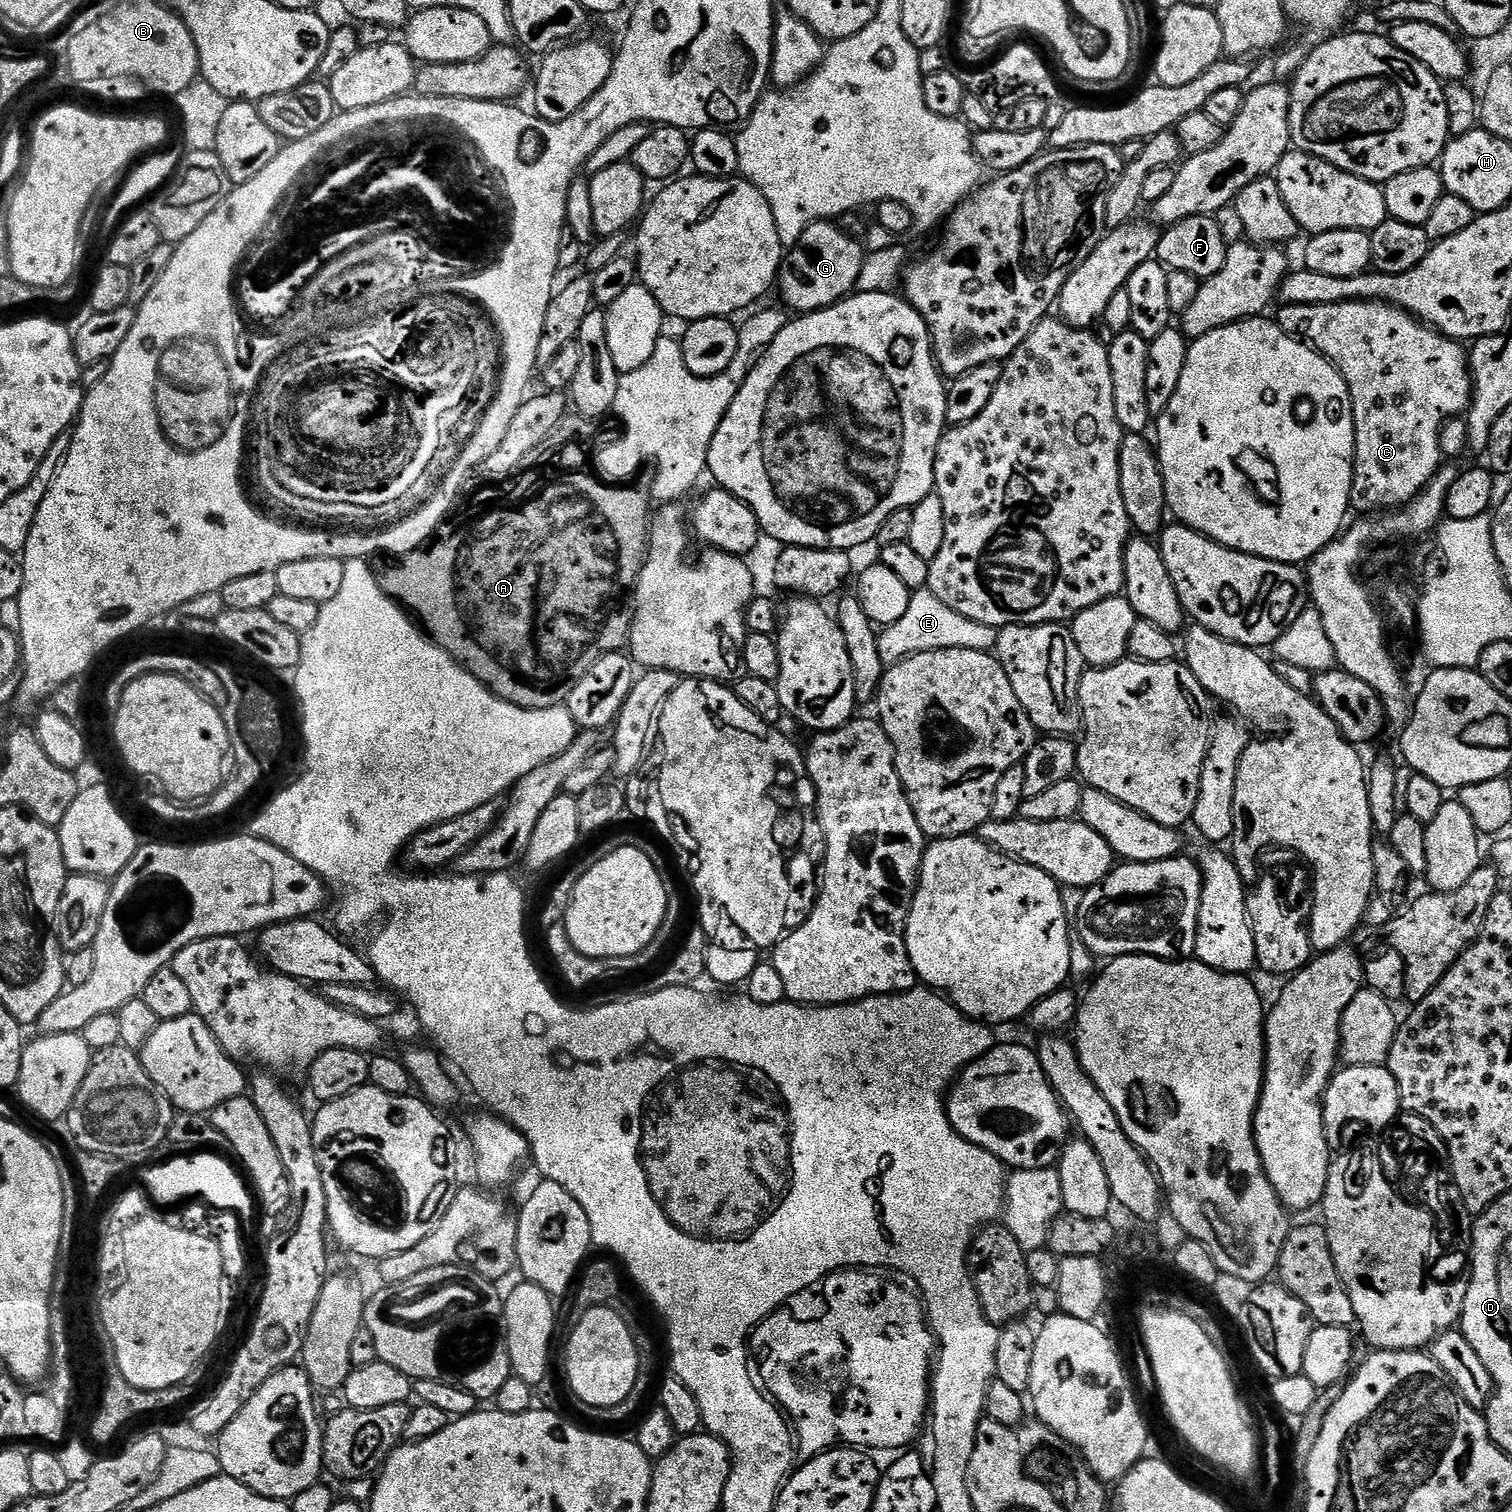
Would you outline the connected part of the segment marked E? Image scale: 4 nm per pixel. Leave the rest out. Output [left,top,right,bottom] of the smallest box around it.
[879,590,998,666]

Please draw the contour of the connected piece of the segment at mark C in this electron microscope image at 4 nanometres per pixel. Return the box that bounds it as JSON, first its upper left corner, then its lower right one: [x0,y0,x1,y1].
[1274,300,1472,514]

